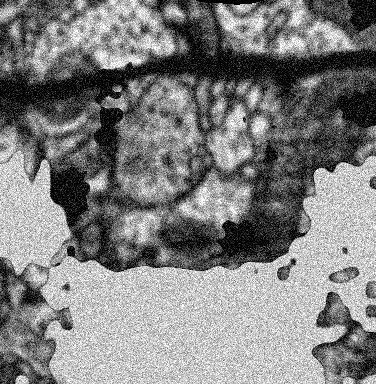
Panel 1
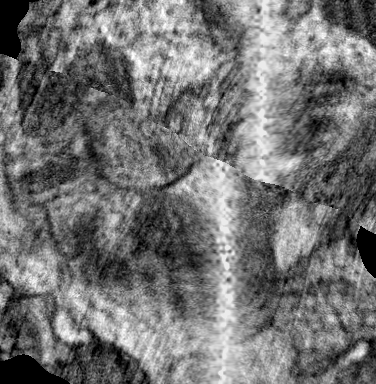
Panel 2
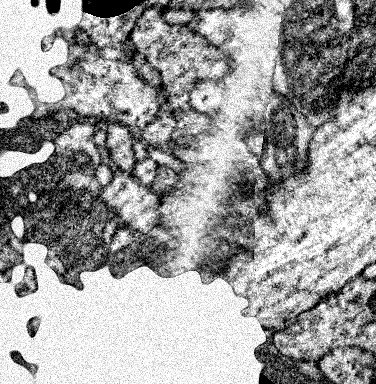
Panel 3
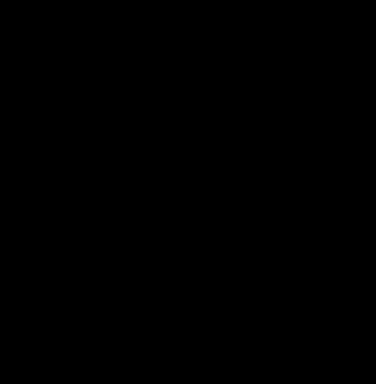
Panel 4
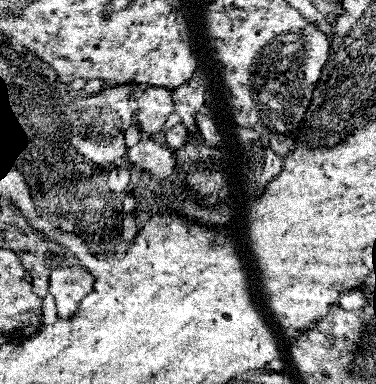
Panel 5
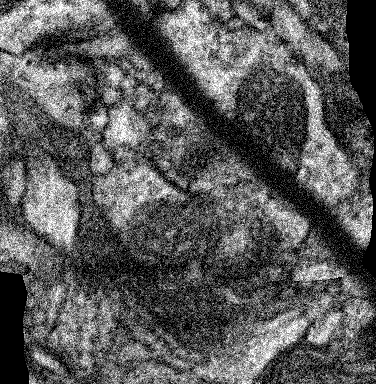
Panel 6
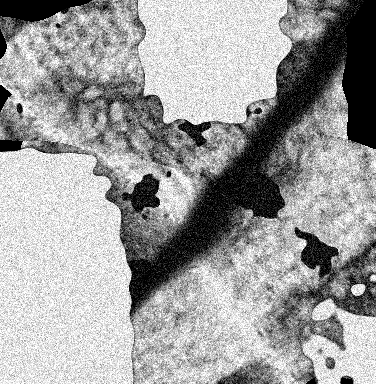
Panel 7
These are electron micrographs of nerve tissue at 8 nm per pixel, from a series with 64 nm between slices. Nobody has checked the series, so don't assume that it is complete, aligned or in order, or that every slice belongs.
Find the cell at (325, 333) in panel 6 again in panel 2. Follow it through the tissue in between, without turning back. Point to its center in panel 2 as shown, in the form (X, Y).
(62, 326)

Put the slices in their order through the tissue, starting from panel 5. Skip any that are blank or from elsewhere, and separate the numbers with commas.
5, 3, 7, 1, 2, 6

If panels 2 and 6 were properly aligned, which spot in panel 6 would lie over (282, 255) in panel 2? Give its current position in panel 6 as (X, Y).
(65, 235)

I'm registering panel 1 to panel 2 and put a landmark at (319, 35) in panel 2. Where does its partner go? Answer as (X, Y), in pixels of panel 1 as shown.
(296, 42)

